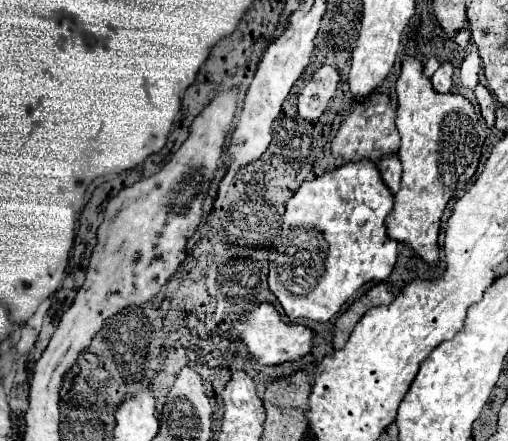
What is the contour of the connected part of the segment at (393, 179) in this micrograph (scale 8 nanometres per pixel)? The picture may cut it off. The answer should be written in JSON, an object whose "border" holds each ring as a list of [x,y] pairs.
{"border":[[[388,156],[388,158],[380,160],[376,164],[376,168],[380,170],[384,184],[392,190],[392,194],[396,194],[400,190],[400,178],[402,178],[402,164],[400,164],[398,156]]]}

